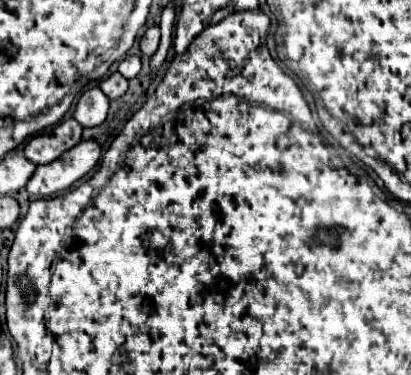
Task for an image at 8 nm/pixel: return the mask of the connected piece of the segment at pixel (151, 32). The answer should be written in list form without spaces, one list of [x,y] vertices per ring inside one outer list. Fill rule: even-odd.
[[[149,27],[145,31],[145,35],[141,37],[141,51],[143,51],[143,55],[151,57],[157,51],[157,45],[159,45],[159,29],[157,27]]]

